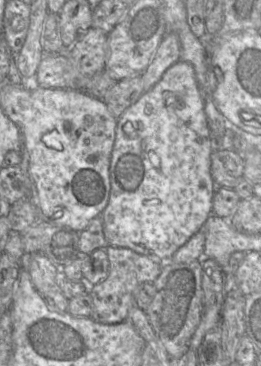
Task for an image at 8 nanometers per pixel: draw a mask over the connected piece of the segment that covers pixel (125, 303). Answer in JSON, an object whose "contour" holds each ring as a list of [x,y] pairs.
{"contour":[[[108,246],[106,252],[109,258],[108,277],[89,287],[93,301],[91,318],[103,324],[116,324],[128,319],[130,308],[137,304],[134,291],[144,282],[154,282],[161,273],[162,263],[129,248]]]}

